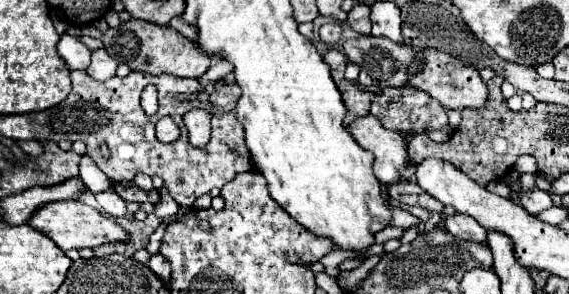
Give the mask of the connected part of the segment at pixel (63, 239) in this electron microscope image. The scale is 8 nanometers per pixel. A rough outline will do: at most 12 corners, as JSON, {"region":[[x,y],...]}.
{"region":[[53,201],[27,221],[63,251],[129,235],[79,201]]}

